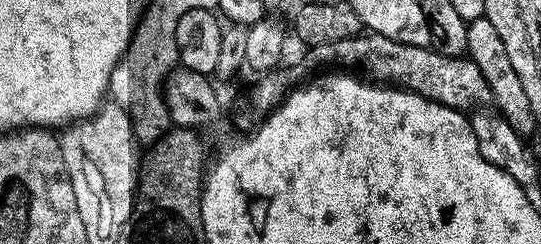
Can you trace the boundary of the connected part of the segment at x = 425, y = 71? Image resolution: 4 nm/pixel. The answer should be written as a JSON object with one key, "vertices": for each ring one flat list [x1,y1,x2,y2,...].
{"vertices":[[366,32,357,38,336,40,328,44,311,46,309,47,308,54,310,54,312,65,322,66,318,68,354,68,350,66,359,66,363,70,361,73,369,76,375,83,389,84,395,88,401,87,401,89,410,90,412,93,417,94,419,98,427,98,436,104,447,106,451,110,474,112,479,108,485,107,487,105,486,101,489,103,492,98,488,80,484,80,480,68,476,68,476,64,471,62,469,57,459,56,457,58,449,58,430,46,400,44,400,40,388,40,388,36]]}

